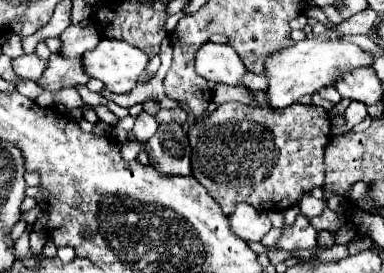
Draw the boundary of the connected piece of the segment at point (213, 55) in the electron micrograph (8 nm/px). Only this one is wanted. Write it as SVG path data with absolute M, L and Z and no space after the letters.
M207 42L199 48L195 56L195 70L207 82L229 86L241 86L241 80L247 74L247 68L241 64L241 58L231 46L221 46L213 42Z

